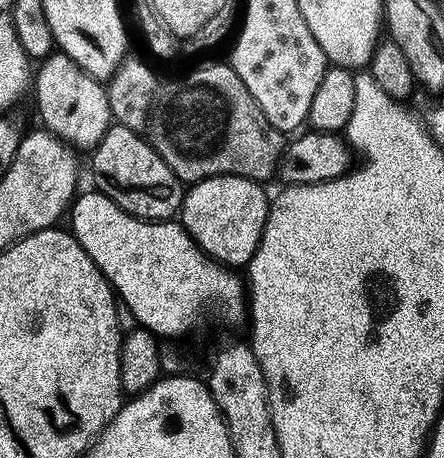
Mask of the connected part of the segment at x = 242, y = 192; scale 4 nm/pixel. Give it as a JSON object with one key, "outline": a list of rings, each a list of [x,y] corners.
{"outline":[[[211,176],[205,180],[195,181],[185,191],[184,201],[180,203],[179,223],[184,225],[192,241],[207,256],[233,270],[243,269],[254,258],[266,226],[270,196],[269,193],[264,193],[264,188],[263,183],[247,180],[241,176]]]}

